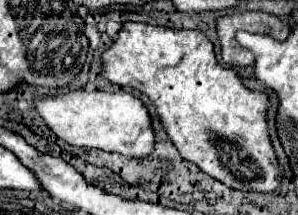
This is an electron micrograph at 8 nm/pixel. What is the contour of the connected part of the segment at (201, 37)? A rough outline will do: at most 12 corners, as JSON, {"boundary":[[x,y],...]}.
{"boundary":[[126,21],[104,79],[152,101],[184,159],[270,193],[268,97],[202,31]]}

